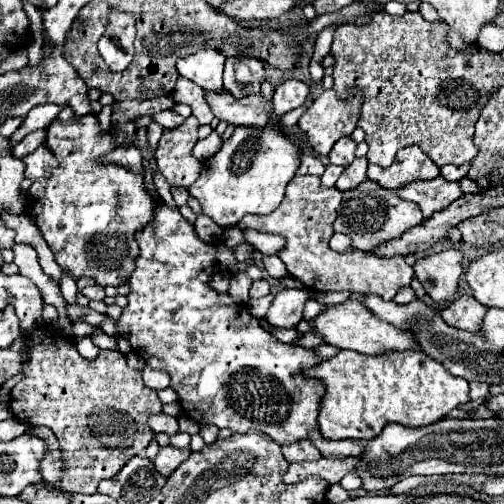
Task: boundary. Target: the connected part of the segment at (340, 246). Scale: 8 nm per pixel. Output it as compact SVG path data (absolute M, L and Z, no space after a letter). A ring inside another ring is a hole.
M334 233L332 239L330 239L330 247L338 253L346 253L346 251L356 251L354 245L352 245L352 239L348 235L342 235L342 233Z

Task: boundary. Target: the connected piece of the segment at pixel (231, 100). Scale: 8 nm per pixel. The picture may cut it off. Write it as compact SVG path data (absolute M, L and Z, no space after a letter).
M224 89L224 93L208 93L204 91L206 103L210 105L216 119L228 121L230 125L254 125L264 127L268 123L268 103L262 93L256 93L252 97L236 99L232 93Z

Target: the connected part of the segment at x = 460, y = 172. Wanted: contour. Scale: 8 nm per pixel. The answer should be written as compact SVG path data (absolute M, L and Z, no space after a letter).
M468 163L464 165L444 165L440 167L440 175L446 179L446 181L458 181L462 177L466 177L468 173Z

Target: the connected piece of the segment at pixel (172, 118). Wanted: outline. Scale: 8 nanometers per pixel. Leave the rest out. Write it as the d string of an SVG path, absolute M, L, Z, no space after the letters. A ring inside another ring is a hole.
M160 111L160 113L156 113L152 119L154 119L156 123L160 123L162 127L166 127L166 129L174 129L176 125L182 125L182 123L184 123L184 117L182 117L182 115L176 115L176 113L172 113L172 111Z

